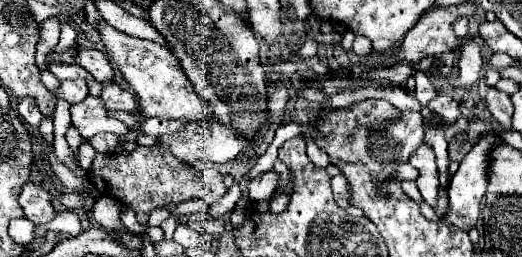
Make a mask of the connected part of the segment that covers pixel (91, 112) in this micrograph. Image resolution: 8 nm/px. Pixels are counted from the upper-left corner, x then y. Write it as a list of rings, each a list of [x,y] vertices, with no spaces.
[[[91,94],[83,102],[73,104],[73,124],[83,138],[91,138],[99,132],[111,132],[117,136],[125,136],[129,132],[123,122],[107,118],[103,100]]]

